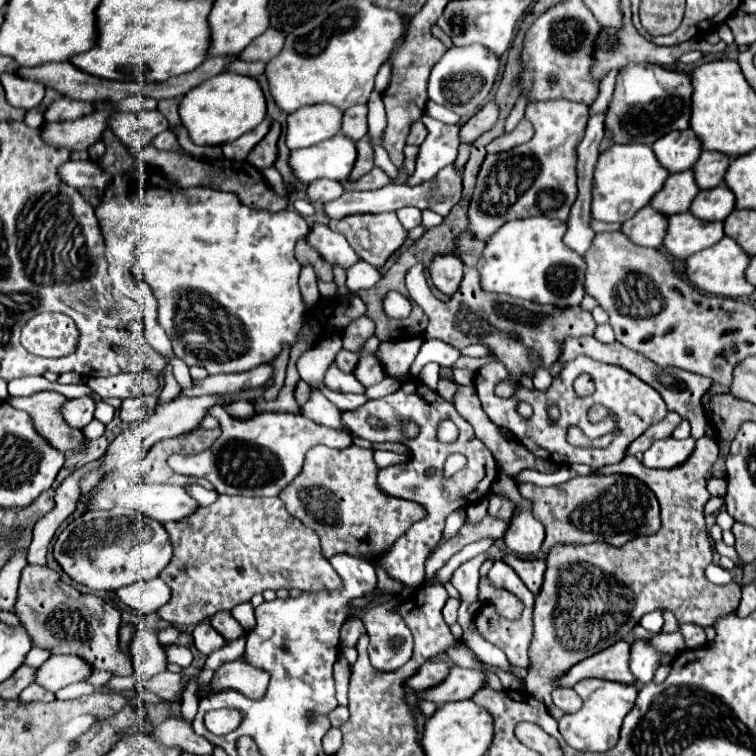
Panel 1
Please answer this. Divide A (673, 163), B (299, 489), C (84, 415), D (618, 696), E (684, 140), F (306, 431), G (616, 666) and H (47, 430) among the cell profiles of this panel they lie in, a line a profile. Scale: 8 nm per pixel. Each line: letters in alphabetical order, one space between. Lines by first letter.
A E
B
C
D
F
G
H

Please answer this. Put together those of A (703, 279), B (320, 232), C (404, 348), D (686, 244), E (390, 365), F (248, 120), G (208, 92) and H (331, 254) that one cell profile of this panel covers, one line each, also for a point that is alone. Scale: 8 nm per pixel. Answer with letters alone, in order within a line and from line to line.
A
B H
C E
D
F G

